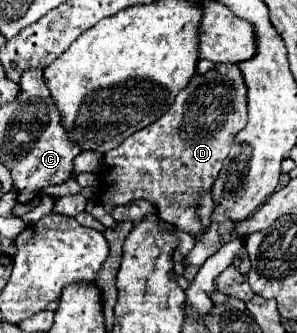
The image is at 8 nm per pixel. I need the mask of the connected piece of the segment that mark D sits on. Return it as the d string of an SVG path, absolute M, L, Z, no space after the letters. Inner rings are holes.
M215 64L205 74L197 74L191 78L187 88L183 88L171 108L151 126L131 134L123 144L113 148L103 158L103 180L99 186L99 202L111 214L117 206L127 206L135 200L147 200L157 208L161 220L175 224L179 230L195 236L201 232L203 224L197 214L199 200L207 194L221 172L223 160L229 154L233 138L247 124L247 86L237 64Z

